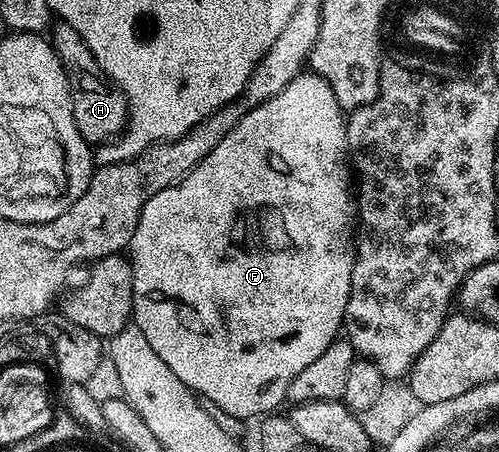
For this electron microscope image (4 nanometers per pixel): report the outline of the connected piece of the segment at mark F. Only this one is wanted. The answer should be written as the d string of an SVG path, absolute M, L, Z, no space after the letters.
M303 72L298 78L291 80L291 84L287 84L287 88L283 88L283 92L279 92L279 96L275 96L271 100L259 104L251 112L247 112L243 116L243 120L239 120L239 124L235 124L235 128L231 128L231 132L227 132L227 136L223 136L223 140L219 140L219 144L215 144L213 151L186 178L179 180L171 188L163 188L163 192L155 192L155 196L151 196L151 200L147 200L147 204L143 204L143 212L139 216L137 227L127 247L127 257L133 263L132 321L139 328L139 332L143 332L143 336L147 336L147 344L151 344L151 348L155 348L157 355L163 359L163 364L167 364L167 368L171 368L171 372L175 372L175 376L179 376L179 380L183 380L183 384L187 384L189 390L196 395L210 399L223 412L227 412L231 416L239 416L242 420L250 420L249 418L257 420L262 416L274 413L280 407L277 405L281 401L283 403L286 401L291 388L291 380L295 380L295 376L299 376L299 372L303 372L303 368L309 367L325 351L327 344L331 344L342 333L347 304L353 287L355 231L359 226L355 186L351 181L351 159L347 153L345 140L346 121L347 118L341 109L341 105L335 100L335 92L331 92L331 84L327 84L327 80L323 80L315 73Z

